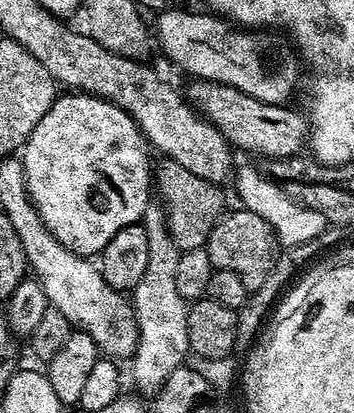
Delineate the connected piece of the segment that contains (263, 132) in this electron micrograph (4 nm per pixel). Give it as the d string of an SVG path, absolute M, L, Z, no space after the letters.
M194 80L189 83L190 87L185 87L184 97L206 121L213 124L221 134L230 143L231 147L242 150L247 150L250 154L259 154L259 159L265 160L268 158L293 158L303 153L304 147L308 142L308 122L301 113L298 114L291 108L286 106L276 106L256 100L252 96L248 96L232 88L225 86L219 82L203 82Z

